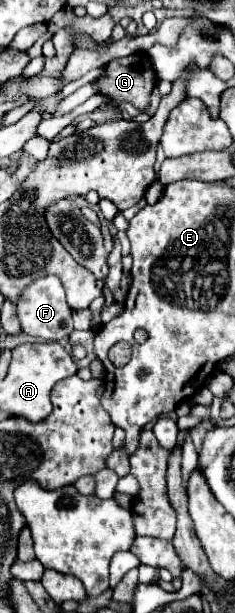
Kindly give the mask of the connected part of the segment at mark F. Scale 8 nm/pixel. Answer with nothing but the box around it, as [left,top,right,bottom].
[17,275,73,339]

